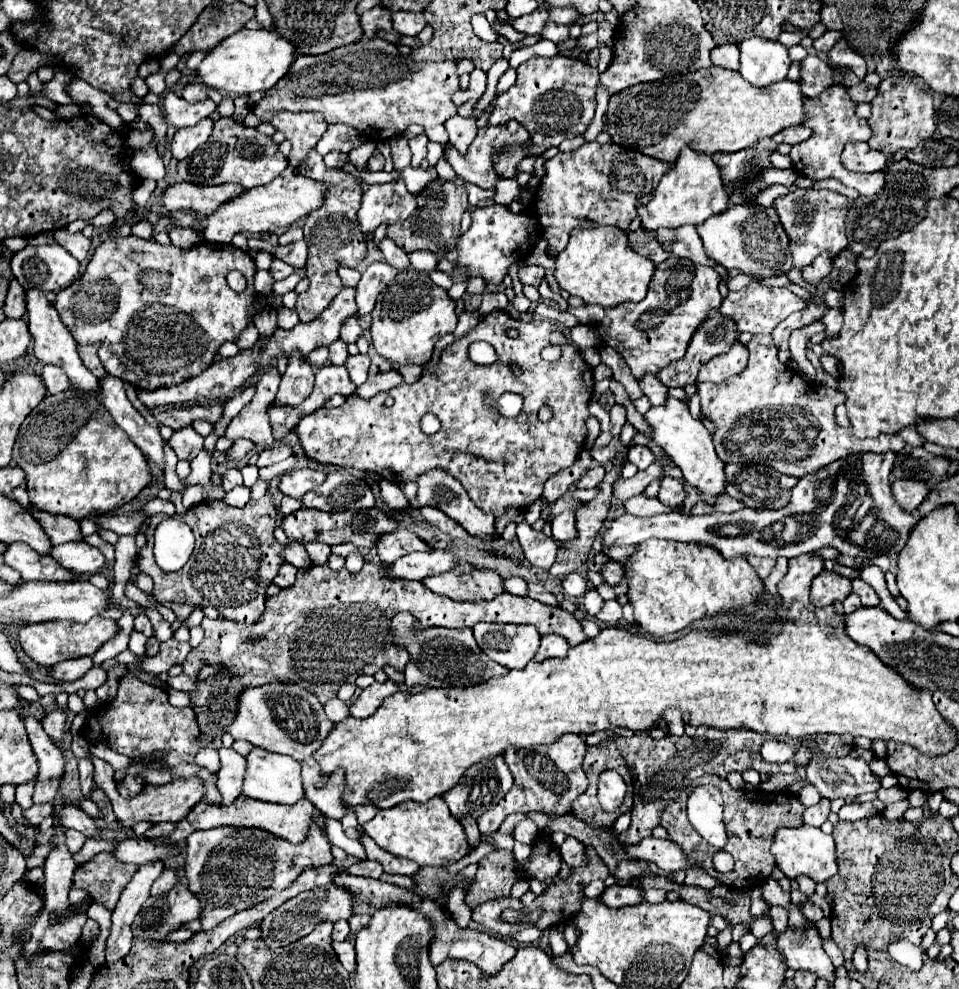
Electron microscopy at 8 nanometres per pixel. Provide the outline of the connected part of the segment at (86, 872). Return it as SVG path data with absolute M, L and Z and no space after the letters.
M102 852L75 870L73 886L89 892L97 904L113 910L137 869L137 865L121 863L111 853Z

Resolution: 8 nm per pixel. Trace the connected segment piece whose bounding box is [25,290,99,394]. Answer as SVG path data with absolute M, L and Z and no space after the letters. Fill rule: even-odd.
M27 290L25 292L25 308L27 308L27 326L29 326L29 334L33 336L33 354L37 356L39 362L43 364L55 364L59 366L71 380L71 386L95 394L99 382L97 378L83 366L79 354L77 354L77 344L71 336L71 332L65 328L65 324L59 320L57 310L53 308L53 304L45 298L43 292L37 290Z

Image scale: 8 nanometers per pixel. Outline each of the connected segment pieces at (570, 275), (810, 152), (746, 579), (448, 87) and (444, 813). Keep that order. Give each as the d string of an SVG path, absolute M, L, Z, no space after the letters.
M609 226L575 228L567 248L555 258L555 278L559 286L585 304L599 304L603 308L615 308L623 302L641 302L653 272L655 264L629 248L627 234Z
M837 84L833 88L827 88L821 92L817 98L807 98L805 100L805 126L813 130L813 136L805 142L799 142L791 150L791 160L793 168L797 174L807 176L811 180L823 180L823 178L837 178L845 186L855 188L859 194L875 194L880 192L885 186L885 175L883 171L874 172L873 174L861 174L847 172L839 164L841 150L847 142L867 142L871 136L871 128L867 120L861 120L855 116L855 104L847 96L845 88L839 88Z
M647 540L637 546L637 550L625 560L625 578L629 584L627 596L629 604L635 612L635 622L641 624L643 630L661 638L667 634L675 634L687 628L693 620L715 616L719 610L731 608L757 608L759 596L763 594L763 582L757 572L749 566L745 556L735 556L733 560L725 560L717 548L709 548L705 544L681 544L669 540Z
M363 38L357 44L341 46L327 54L299 56L287 76L281 78L281 84L267 92L253 112L267 122L279 110L321 112L327 124L343 122L375 142L401 136L407 126L419 124L431 142L447 144L443 124L457 114L457 108L451 102L451 96L457 90L457 62L415 62L409 56L407 64L407 56L403 56L395 44L379 38Z
M435 796L425 804L405 802L397 804L395 808L377 810L375 818L363 824L363 832L367 832L379 848L395 856L415 860L419 866L449 866L469 852L467 836L461 824L449 816L449 808L445 808L441 796Z

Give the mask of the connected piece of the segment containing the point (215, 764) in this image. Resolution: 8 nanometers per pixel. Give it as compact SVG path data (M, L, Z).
M201 748L195 756L195 763L199 766L207 768L213 773L217 773L220 769L220 761L218 759L218 752L211 748Z

